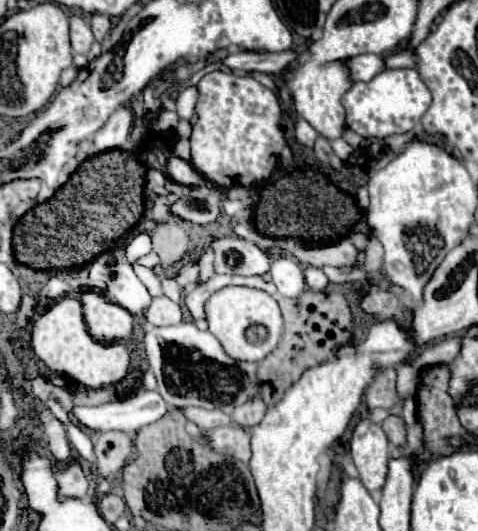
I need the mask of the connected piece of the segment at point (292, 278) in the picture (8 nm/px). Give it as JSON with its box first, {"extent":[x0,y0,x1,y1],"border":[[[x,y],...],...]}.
{"extent":[269,258,305,298],"border":[[[277,258],[269,272],[277,290],[287,298],[297,298],[305,290],[303,272],[293,258]]]}

